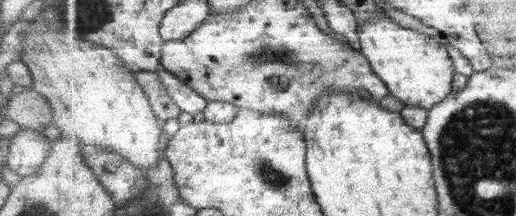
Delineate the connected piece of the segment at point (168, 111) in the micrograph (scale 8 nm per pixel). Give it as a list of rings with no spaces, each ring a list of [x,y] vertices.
[[[140,71],[135,73],[138,83],[143,85],[147,92],[155,114],[162,123],[181,116],[181,107],[175,102],[165,83],[160,81],[156,72]]]

